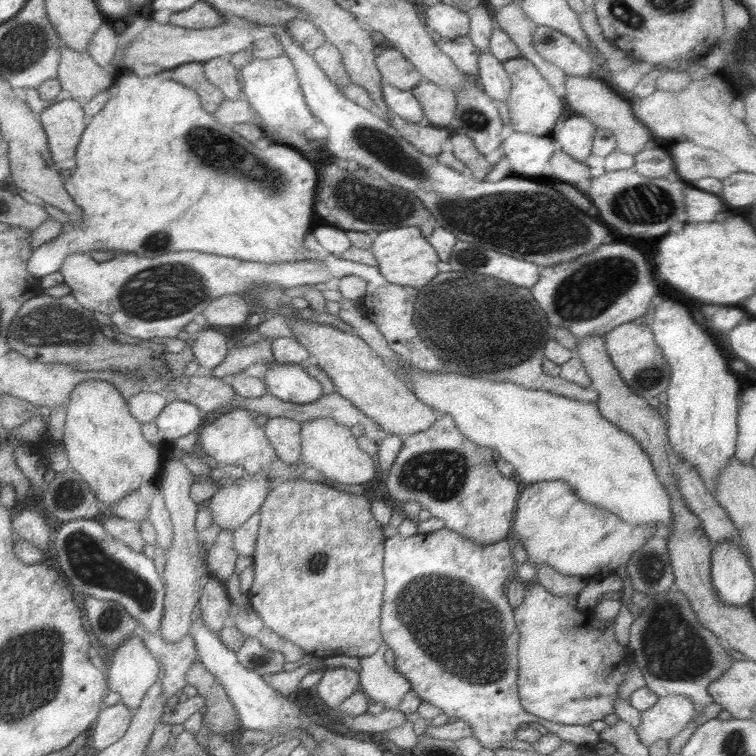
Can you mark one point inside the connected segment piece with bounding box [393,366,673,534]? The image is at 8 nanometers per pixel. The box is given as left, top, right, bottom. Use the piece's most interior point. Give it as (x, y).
(543, 436)

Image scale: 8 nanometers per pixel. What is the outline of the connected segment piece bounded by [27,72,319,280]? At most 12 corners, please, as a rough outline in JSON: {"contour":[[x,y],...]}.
{"contour":[[133,72],[63,180],[91,252],[317,262],[317,176]]}

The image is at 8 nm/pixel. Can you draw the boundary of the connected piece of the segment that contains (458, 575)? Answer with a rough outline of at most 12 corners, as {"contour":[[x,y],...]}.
{"contour":[[507,538],[383,544],[381,636],[483,750],[517,696]]}

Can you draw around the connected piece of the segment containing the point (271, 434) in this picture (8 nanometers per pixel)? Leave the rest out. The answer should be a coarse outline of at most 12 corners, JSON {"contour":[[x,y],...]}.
{"contour":[[271,418],[265,436],[277,456],[301,464],[301,422]]}

